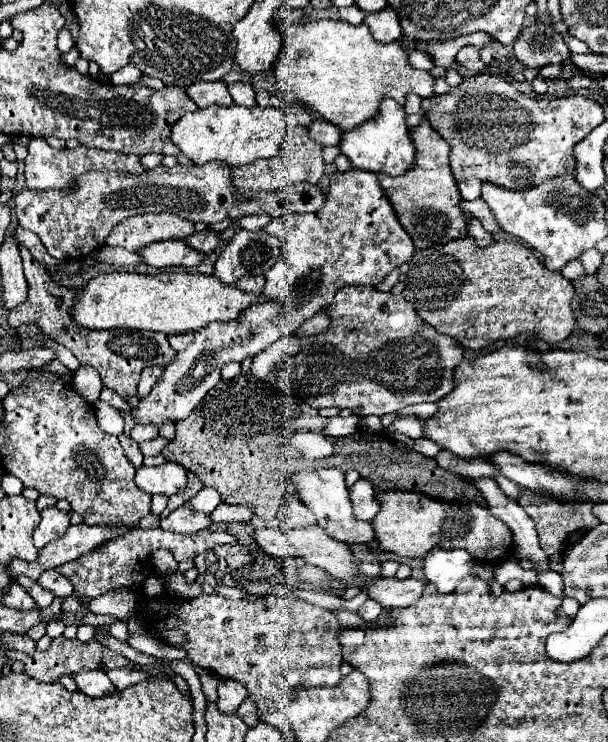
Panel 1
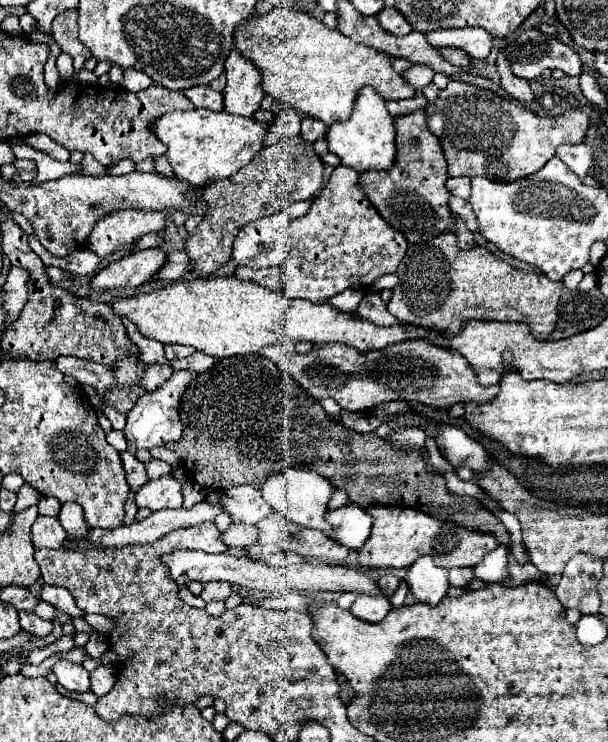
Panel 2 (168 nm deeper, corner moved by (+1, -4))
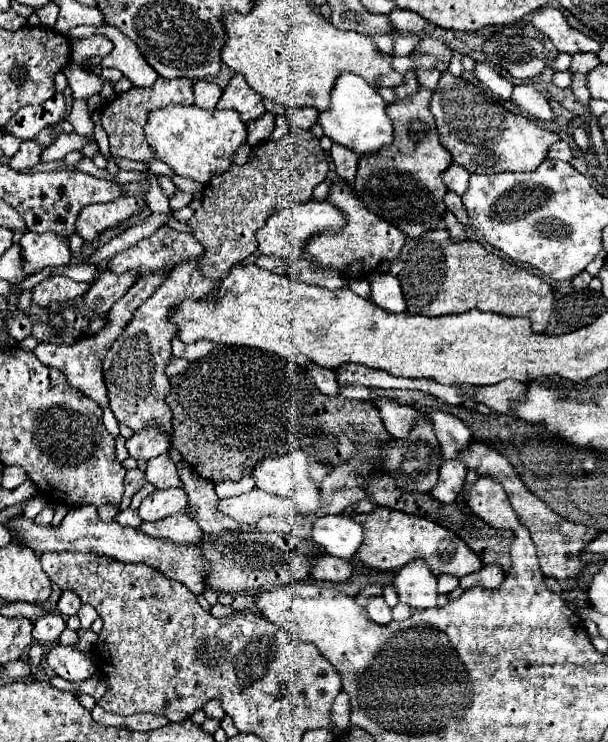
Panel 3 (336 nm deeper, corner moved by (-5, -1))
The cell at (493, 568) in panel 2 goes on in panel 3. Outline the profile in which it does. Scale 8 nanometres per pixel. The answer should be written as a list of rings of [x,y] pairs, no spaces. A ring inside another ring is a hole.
[[[490,565],[490,567],[482,567],[480,571],[466,575],[460,579],[460,587],[468,589],[468,587],[484,587],[484,589],[498,589],[504,581],[504,571],[498,565]]]

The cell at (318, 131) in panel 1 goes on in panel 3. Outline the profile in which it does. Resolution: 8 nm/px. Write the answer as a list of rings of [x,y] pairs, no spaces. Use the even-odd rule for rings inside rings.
[[[300,107],[300,109],[288,109],[286,111],[286,121],[290,127],[300,127],[300,129],[310,129],[318,121],[318,111],[312,107]]]

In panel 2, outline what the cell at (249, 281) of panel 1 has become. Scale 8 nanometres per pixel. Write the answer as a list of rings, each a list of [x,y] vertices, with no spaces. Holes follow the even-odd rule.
[[[236,268],[234,278],[238,280],[250,280],[260,286],[266,286],[270,290],[282,290],[284,280],[282,280],[282,270],[280,268],[262,268],[262,270],[252,270],[252,268]]]

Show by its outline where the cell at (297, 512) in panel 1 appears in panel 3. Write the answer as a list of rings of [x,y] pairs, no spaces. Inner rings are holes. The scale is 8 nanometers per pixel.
[[[316,555],[312,559],[312,577],[318,581],[332,581],[332,583],[346,583],[352,577],[352,563],[340,561],[332,555]]]

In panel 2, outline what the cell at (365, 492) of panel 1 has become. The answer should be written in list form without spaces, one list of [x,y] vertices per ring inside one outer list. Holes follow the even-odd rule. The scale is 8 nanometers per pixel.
[[[354,502],[328,510],[326,520],[334,528],[334,540],[350,550],[360,550],[372,528],[372,516]]]

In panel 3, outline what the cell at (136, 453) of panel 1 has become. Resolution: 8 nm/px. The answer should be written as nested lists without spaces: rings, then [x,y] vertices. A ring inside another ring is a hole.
[[[128,469],[128,471],[126,471],[126,477],[124,477],[124,497],[122,497],[120,509],[126,509],[126,507],[130,505],[132,495],[134,495],[144,483],[146,483],[144,471],[140,471],[140,469]]]

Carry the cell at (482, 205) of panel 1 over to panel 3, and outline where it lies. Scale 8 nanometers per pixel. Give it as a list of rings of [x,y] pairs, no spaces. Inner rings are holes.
[[[448,191],[446,197],[444,197],[444,205],[446,205],[448,211],[454,213],[454,217],[456,217],[462,225],[468,225],[468,213],[466,213],[466,209],[464,209],[464,205],[462,205],[462,199],[460,199],[456,193]]]

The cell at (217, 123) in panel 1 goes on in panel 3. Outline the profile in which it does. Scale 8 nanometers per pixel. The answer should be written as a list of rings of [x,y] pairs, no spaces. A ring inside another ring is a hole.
[[[170,105],[156,109],[148,113],[144,131],[156,159],[166,163],[174,173],[198,183],[208,183],[210,177],[224,173],[232,165],[234,151],[246,141],[246,125],[236,111],[204,111],[196,105]]]

